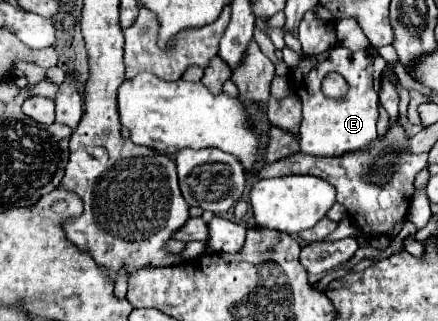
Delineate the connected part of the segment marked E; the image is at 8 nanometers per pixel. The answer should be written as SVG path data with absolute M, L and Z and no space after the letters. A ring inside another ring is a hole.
M340 45L314 57L302 57L300 63L290 69L290 81L294 91L304 103L304 119L300 127L300 151L308 155L342 155L356 149L366 149L376 137L378 121L378 89L382 83L382 71L386 61L382 57L370 57L366 51L348 51ZM338 71L350 85L348 95L342 101L332 101L320 93L320 83L326 73Z

